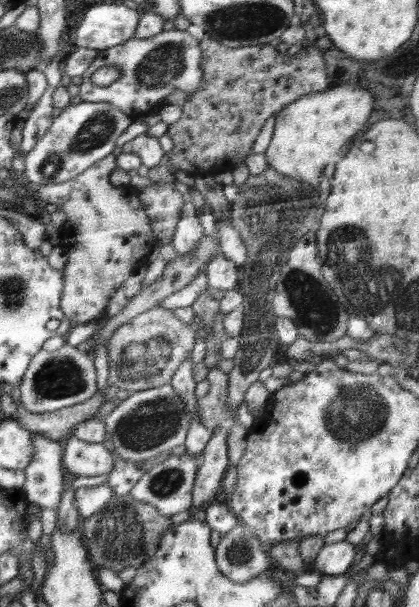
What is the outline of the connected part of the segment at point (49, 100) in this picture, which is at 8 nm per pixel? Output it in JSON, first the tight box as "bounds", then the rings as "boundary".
{"bounds":[21,85,59,159],"boundary":[[[50,85],[44,97],[36,106],[34,114],[25,121],[26,125],[23,130],[23,142],[21,145],[24,159],[30,156],[32,149],[38,146],[38,142],[52,128],[57,119],[59,112],[55,105],[55,93],[56,88]]]}

